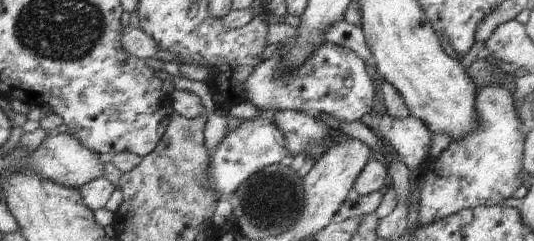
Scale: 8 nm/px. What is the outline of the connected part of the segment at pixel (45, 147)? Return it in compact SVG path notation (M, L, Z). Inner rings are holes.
M48 131L45 140L29 159L33 172L56 183L80 189L83 185L104 177L104 161L100 153L87 148L80 139L70 132Z

